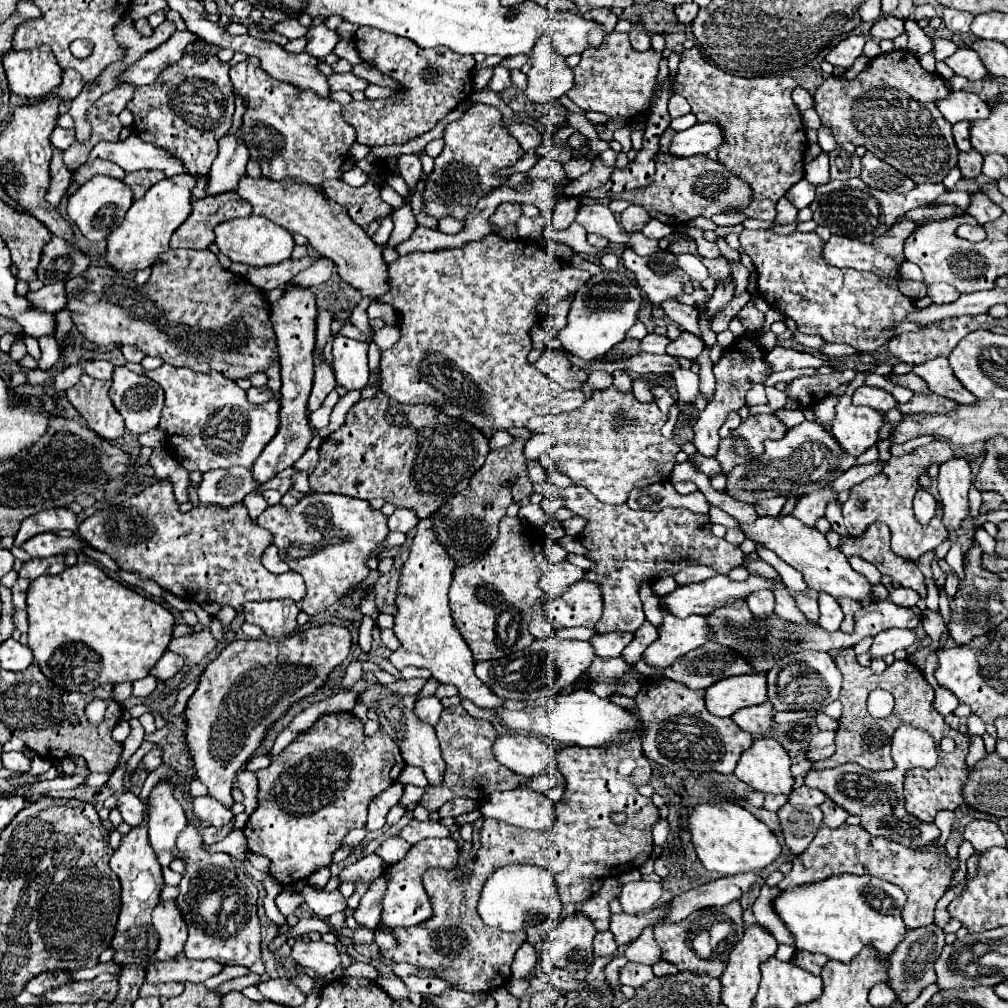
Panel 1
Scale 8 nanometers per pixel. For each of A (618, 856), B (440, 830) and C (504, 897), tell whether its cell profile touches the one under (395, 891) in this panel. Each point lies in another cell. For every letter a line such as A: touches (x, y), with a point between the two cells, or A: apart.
A: touches (428, 895)
B: touches (432, 837)
C: apart

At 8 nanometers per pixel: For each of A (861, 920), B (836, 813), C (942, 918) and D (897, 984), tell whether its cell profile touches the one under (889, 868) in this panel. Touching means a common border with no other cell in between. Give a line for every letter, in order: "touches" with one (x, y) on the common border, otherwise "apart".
A: touches (862, 874)
B: touches (833, 827)
C: touches (934, 910)
D: touches (920, 927)

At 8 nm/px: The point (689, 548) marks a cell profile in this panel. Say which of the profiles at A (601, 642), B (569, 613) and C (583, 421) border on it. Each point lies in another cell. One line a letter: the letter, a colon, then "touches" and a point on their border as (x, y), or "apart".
A: touches (616, 630)
B: touches (601, 596)
C: touches (596, 496)

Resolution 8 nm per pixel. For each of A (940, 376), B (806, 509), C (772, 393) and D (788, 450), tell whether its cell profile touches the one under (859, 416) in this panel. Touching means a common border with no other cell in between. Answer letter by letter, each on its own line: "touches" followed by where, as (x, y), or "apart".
A: apart
B: apart
C: apart
D: touches (841, 447)

